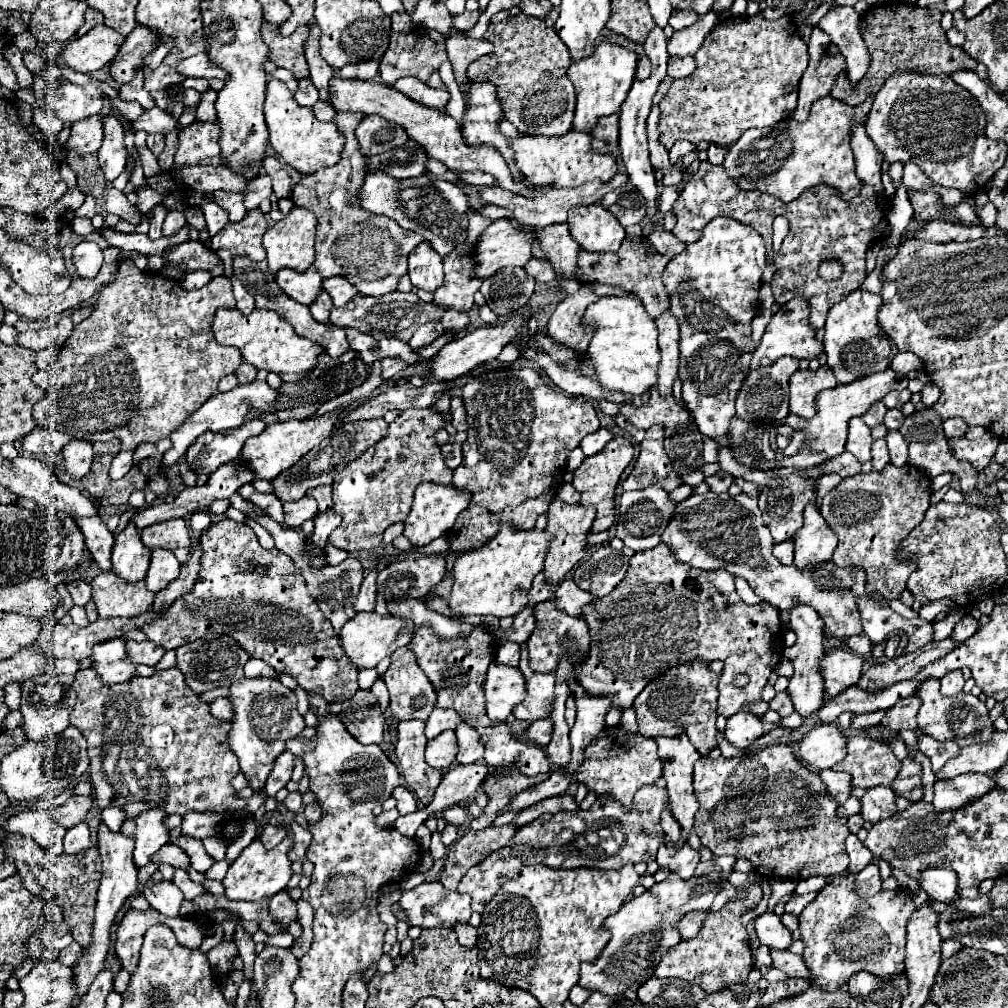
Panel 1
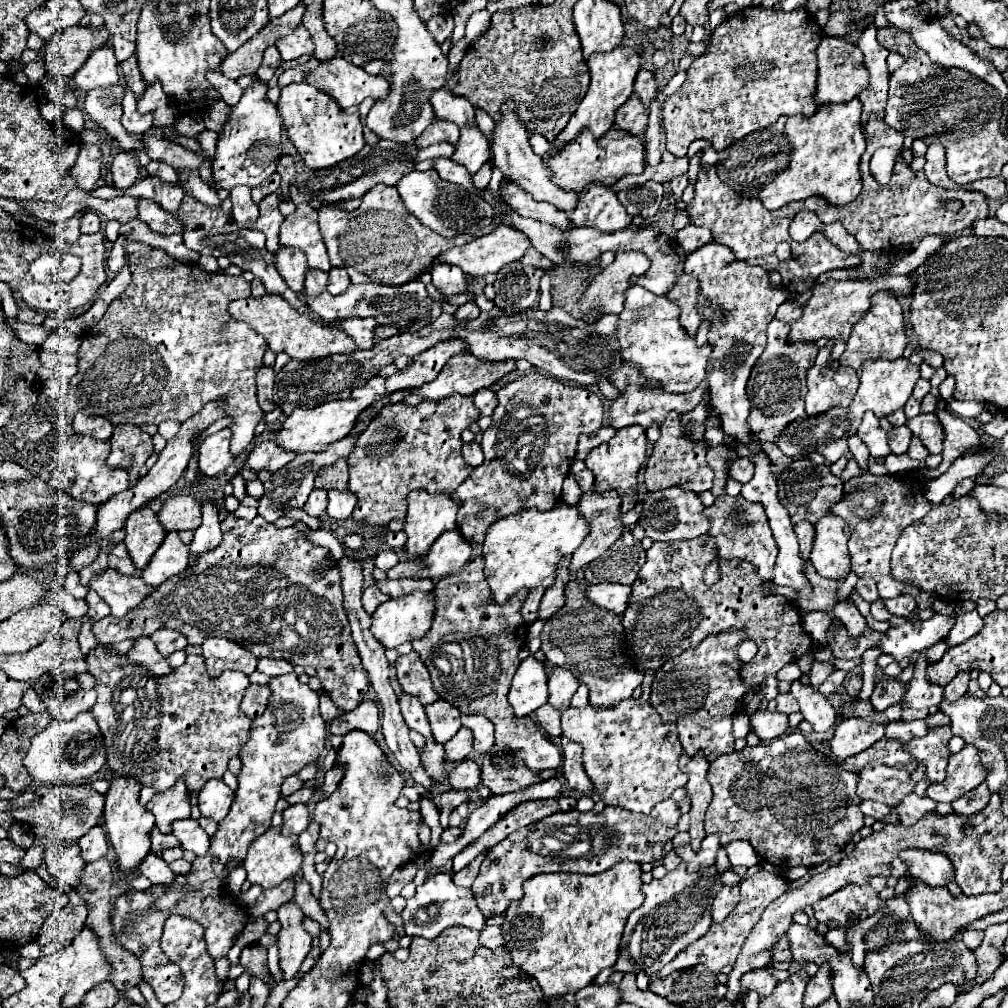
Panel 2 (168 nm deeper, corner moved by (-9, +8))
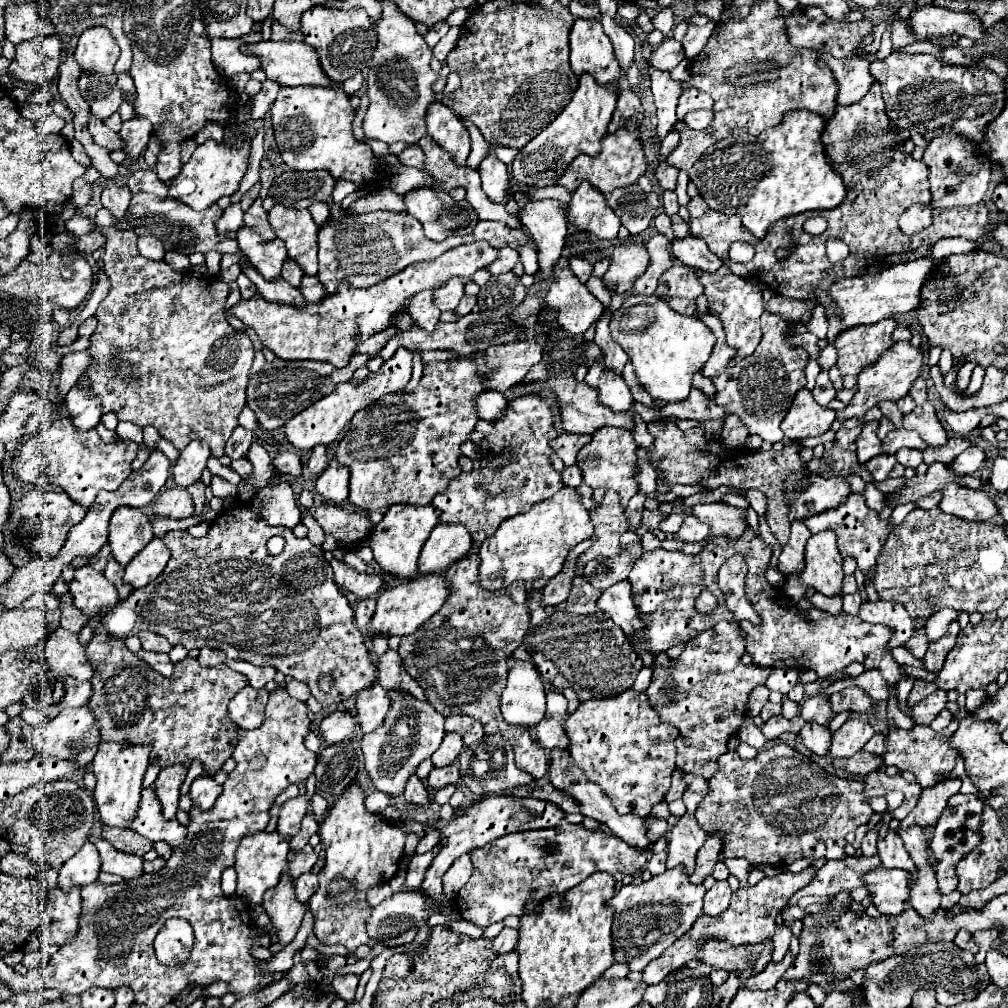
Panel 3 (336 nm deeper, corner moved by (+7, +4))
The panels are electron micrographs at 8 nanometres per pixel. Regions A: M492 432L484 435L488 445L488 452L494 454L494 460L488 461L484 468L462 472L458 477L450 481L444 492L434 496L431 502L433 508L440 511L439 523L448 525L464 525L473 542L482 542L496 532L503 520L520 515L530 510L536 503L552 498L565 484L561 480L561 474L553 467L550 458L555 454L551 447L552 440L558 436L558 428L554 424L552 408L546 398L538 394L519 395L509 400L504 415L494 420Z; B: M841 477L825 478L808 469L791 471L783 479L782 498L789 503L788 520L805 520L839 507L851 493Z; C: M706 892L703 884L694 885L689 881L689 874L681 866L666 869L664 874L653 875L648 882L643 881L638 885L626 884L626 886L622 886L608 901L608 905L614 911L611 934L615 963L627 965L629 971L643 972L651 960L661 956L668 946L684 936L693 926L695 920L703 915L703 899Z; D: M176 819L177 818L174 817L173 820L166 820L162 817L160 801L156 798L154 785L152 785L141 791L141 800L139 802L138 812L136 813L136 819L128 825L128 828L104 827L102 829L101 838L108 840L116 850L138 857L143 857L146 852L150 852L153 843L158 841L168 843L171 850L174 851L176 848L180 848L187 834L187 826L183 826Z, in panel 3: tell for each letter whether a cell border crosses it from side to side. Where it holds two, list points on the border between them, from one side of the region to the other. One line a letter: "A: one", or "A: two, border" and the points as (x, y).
A: one
B: one
C: one
D: two, border (128, 828), (134, 829), (152, 843)

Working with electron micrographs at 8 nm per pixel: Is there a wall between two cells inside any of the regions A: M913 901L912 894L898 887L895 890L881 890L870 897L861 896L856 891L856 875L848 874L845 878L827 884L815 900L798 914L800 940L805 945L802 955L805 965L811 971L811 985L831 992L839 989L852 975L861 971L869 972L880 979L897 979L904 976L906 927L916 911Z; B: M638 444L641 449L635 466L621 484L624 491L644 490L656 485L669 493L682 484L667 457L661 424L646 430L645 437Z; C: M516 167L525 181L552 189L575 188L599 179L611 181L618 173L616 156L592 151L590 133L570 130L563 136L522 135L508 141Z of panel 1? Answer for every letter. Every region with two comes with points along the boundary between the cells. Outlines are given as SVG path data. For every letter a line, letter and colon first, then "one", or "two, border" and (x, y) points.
A: one
B: one
C: one

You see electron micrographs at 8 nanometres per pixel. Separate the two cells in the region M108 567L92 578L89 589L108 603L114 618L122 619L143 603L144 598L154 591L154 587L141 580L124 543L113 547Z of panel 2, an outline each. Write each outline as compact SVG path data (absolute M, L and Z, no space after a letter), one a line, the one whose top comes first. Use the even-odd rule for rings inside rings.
M124 543L113 547L108 560L108 567L116 570L120 575L134 576L138 574Z
M110 567L92 578L89 589L94 590L108 603L111 615L116 619L122 619L154 591L154 587L145 584L139 574L120 575Z

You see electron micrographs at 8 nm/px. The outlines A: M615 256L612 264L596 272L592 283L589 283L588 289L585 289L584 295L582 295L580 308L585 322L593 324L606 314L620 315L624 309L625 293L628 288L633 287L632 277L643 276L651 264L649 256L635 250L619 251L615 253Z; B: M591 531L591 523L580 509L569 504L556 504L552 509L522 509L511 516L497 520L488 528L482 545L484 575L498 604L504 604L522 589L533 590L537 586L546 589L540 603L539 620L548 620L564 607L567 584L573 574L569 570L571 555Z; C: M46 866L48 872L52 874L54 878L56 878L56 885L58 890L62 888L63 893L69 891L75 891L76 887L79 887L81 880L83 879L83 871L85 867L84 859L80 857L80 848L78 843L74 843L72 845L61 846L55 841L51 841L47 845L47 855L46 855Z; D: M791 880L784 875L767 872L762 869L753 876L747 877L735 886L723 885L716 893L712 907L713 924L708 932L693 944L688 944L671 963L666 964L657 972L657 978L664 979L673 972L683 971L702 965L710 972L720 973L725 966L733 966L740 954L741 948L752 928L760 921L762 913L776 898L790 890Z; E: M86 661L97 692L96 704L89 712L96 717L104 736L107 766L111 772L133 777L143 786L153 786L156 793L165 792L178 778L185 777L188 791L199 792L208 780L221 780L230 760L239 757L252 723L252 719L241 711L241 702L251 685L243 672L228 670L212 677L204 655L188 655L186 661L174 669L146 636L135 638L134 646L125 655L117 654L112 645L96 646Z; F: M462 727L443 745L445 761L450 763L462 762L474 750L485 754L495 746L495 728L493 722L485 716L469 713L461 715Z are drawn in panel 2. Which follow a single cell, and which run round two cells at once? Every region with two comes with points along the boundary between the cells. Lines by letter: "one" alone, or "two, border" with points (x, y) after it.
A: one
B: two, border (570, 555), (566, 554), (559, 561), (555, 579), (547, 589)
C: one
D: two, border (740, 883), (739, 899), (735, 907), (723, 919), (713, 923)
E: two, border (125, 654), (129, 659), (138, 662), (156, 675), (167, 674), (175, 669)
F: two, border (462, 727), (467, 727), (472, 733), (473, 749)

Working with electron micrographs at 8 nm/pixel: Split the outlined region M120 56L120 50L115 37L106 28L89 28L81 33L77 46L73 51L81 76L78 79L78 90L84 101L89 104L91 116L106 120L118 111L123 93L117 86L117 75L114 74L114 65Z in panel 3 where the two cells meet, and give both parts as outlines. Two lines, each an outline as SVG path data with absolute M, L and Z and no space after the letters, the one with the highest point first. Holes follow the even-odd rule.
M102 27L89 28L81 33L73 51L73 57L84 75L113 75L119 56L115 37Z
M84 75L78 79L78 90L89 104L91 116L106 120L118 111L123 93L117 86L117 75Z

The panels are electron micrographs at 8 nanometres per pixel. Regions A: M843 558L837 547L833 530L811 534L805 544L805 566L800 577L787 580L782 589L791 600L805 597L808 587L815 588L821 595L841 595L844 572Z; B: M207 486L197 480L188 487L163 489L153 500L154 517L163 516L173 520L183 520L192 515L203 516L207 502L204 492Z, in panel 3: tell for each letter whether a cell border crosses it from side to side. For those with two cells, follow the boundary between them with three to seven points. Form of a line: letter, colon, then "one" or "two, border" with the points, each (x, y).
A: one
B: two, border (185, 487), (184, 489), (191, 497), (194, 513)

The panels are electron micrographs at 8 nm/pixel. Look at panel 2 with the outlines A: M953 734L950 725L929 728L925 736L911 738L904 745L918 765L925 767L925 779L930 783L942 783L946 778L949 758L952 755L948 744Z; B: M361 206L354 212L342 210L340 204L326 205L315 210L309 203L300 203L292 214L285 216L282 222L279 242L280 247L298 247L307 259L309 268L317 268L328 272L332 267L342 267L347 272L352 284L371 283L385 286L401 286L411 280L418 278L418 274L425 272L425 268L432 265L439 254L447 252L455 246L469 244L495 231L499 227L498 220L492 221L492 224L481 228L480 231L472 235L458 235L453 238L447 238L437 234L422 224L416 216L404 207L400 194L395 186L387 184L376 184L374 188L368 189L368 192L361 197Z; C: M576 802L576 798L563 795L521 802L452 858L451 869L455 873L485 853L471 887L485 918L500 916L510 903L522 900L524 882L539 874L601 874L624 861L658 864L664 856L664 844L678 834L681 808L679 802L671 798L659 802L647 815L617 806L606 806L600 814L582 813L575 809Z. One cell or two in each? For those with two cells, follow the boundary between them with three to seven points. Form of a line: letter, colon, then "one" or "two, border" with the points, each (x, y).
A: one
B: two, border (317, 210), (319, 231), (328, 259), (333, 266)
C: two, border (575, 809), (553, 812), (542, 819), (524, 825), (495, 843), (486, 853)

